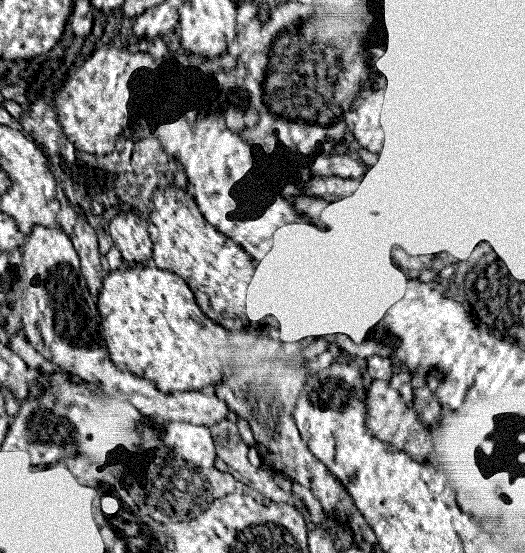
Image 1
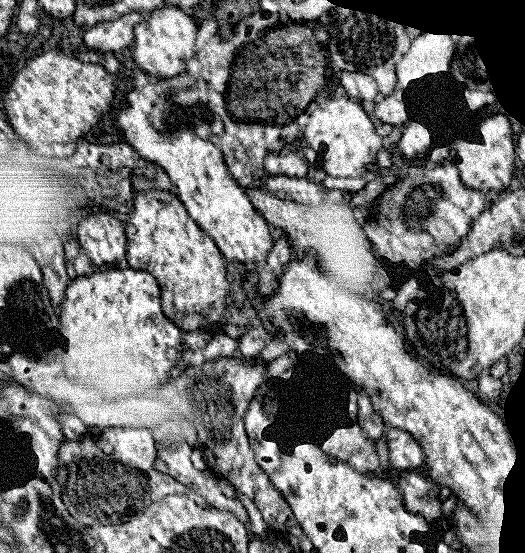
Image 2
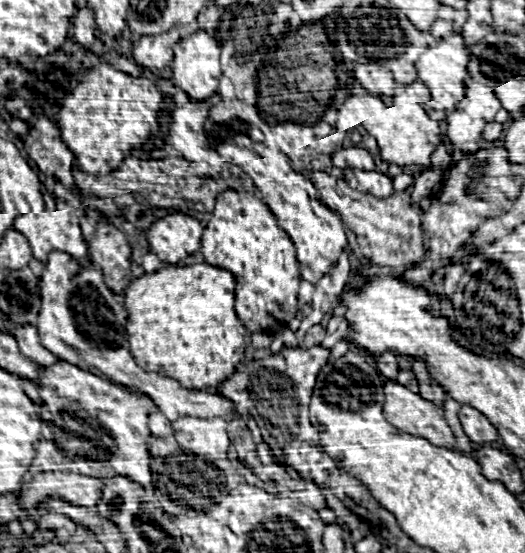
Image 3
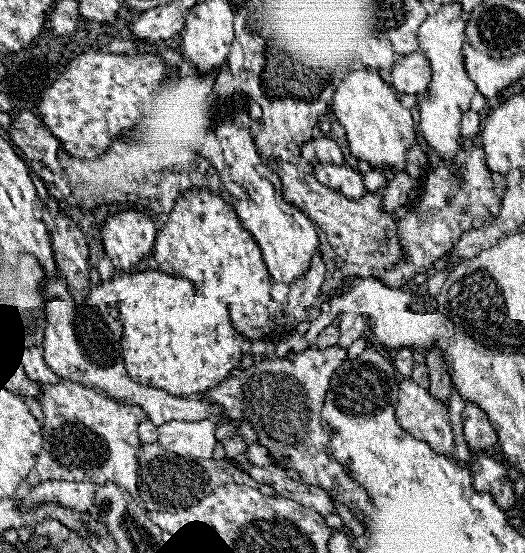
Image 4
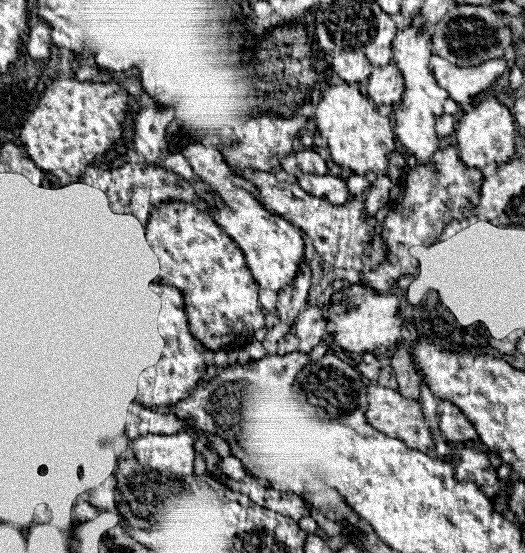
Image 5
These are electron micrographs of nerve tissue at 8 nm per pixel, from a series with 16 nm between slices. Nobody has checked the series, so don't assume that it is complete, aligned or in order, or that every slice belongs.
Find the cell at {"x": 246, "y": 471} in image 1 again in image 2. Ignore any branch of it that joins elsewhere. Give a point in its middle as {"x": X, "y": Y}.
{"x": 170, "y": 440}

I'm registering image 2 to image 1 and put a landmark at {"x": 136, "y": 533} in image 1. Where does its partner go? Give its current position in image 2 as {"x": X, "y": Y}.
{"x": 67, "y": 540}

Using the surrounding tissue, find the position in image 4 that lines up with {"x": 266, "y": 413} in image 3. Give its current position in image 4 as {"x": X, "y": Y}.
{"x": 266, "y": 416}

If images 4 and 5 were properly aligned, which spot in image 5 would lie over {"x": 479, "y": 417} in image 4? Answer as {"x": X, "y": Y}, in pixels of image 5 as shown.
{"x": 454, "y": 414}

